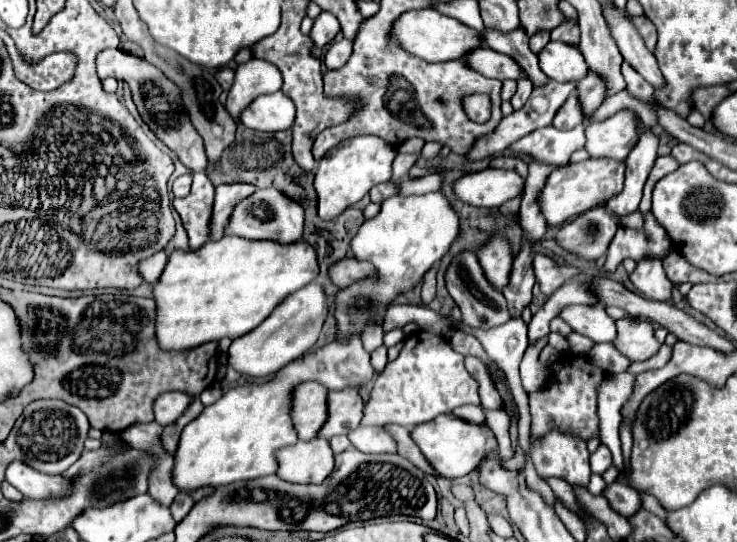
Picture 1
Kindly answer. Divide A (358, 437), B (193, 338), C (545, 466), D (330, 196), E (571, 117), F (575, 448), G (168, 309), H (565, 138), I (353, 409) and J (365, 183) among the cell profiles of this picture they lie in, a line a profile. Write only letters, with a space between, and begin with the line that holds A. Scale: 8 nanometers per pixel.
A
B G
C F
D J
E
H
I

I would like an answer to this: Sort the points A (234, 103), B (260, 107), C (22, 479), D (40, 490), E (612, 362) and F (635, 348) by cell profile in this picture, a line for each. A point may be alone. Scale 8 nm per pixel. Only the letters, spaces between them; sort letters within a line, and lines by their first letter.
A
B
C D
E
F

